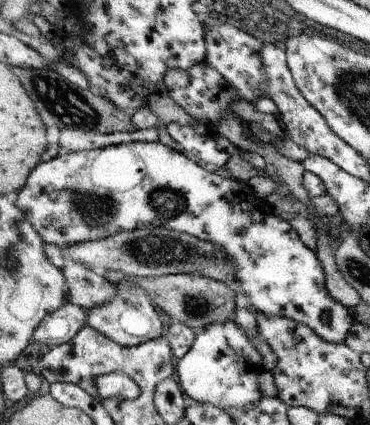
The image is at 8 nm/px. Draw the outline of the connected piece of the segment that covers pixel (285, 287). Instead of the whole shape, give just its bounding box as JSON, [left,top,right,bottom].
[17,142,351,344]

